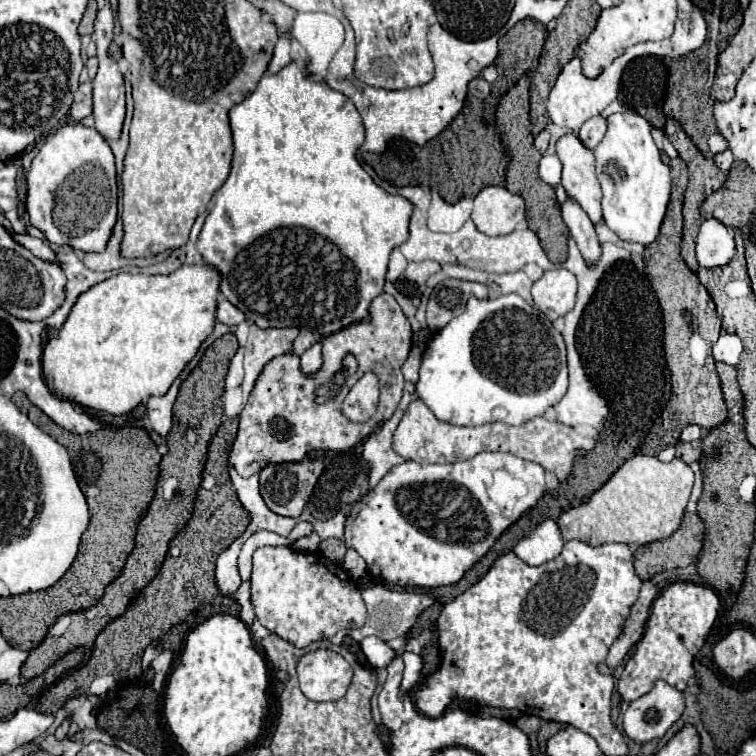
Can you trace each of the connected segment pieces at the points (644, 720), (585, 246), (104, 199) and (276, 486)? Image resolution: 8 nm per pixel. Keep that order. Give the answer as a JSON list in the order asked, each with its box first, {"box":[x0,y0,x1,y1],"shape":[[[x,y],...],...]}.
[{"box":[624,680,684,744],"shape":[[[658,680],[648,694],[630,702],[624,714],[624,734],[640,744],[650,742],[652,738],[662,738],[682,712],[684,692]]]},{"box":[562,196,600,262],"shape":[[[566,196],[564,204],[562,204],[562,218],[564,218],[566,226],[570,228],[570,236],[576,240],[584,258],[588,262],[596,262],[600,258],[600,242],[598,242],[594,224],[590,222],[590,218],[582,210],[582,206],[578,206],[578,202],[574,202],[574,198],[570,198],[570,196]]]},{"box":[26,124,118,252],"shape":[[[66,124],[58,128],[44,140],[44,146],[34,156],[32,166],[27,172],[26,210],[30,214],[32,226],[40,228],[46,234],[50,244],[68,244],[84,252],[104,252],[112,236],[112,228],[118,216],[118,186],[116,186],[116,168],[114,154],[108,142],[94,130],[84,124]]]},{"box":[260,458,322,516],"shape":[[[304,458],[302,462],[284,462],[284,464],[270,464],[260,472],[260,494],[268,508],[280,516],[300,516],[320,474],[322,474],[322,460],[308,460]]]}]

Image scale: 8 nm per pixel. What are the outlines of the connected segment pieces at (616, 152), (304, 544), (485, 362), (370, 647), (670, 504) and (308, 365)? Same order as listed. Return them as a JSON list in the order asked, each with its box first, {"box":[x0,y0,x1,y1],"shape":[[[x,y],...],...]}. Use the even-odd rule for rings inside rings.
[{"box":[594,114,670,244],"shape":[[[638,114],[608,116],[608,132],[594,148],[596,174],[602,184],[602,214],[610,230],[622,240],[650,244],[656,240],[668,198],[670,198],[670,168],[660,160],[650,124]]]},{"box":[292,532,320,552],"shape":[[[314,532],[314,534],[306,536],[306,538],[298,538],[298,540],[292,544],[292,548],[298,550],[298,552],[316,552],[316,550],[318,550],[318,544],[320,544],[320,538],[318,538],[318,534]]]},{"box":[416,294,568,426],"shape":[[[504,294],[494,300],[470,298],[466,310],[438,332],[438,336],[428,344],[424,352],[420,378],[416,382],[416,394],[442,422],[456,426],[506,422],[518,426],[530,418],[542,416],[548,406],[558,404],[566,394],[566,386],[568,368],[562,334],[542,312],[536,316],[536,308],[522,300],[518,294]]]},{"box":[362,636,394,668],"shape":[[[368,636],[362,640],[362,652],[368,658],[368,662],[374,668],[386,668],[390,664],[390,660],[394,658],[394,650],[380,638],[376,636]]]},{"box":[558,454,694,546],"shape":[[[636,454],[626,460],[588,502],[574,506],[560,514],[558,526],[564,542],[582,540],[590,546],[604,542],[624,544],[650,544],[668,538],[682,522],[686,502],[694,484],[694,472],[680,458],[660,462],[656,456]]]},{"box":[300,342,322,374],"shape":[[[320,342],[314,344],[312,348],[308,348],[302,356],[300,356],[300,372],[302,374],[316,374],[318,370],[322,370],[322,346]]]}]

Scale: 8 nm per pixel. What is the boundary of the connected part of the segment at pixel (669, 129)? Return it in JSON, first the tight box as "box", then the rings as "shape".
{"box":[664,118,726,272],"shape":[[[668,118],[668,120],[666,120],[664,132],[666,132],[666,136],[670,138],[670,142],[674,144],[674,148],[678,150],[680,158],[688,164],[690,182],[688,182],[688,188],[686,188],[686,192],[684,192],[684,234],[682,234],[681,256],[684,258],[684,262],[688,264],[688,268],[690,268],[692,272],[696,272],[696,270],[698,270],[698,262],[696,262],[696,258],[694,258],[694,238],[696,238],[696,234],[698,234],[700,228],[700,222],[702,222],[698,208],[700,208],[700,204],[706,200],[708,192],[718,190],[718,188],[726,182],[726,172],[718,170],[718,166],[714,164],[714,160],[704,158],[704,156],[700,154],[700,150],[692,144],[692,140],[686,136],[686,132],[682,130],[682,126],[680,126],[674,118]]]}

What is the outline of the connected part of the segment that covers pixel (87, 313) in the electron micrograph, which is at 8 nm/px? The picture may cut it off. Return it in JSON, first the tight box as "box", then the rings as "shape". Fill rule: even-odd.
{"box":[42,264,220,414],"shape":[[[184,264],[170,274],[156,276],[122,272],[96,284],[78,298],[58,338],[48,340],[42,360],[46,382],[54,386],[52,390],[64,400],[110,414],[126,414],[136,408],[142,398],[166,394],[184,366],[196,356],[200,344],[212,334],[218,292],[220,274],[210,264]]]}

